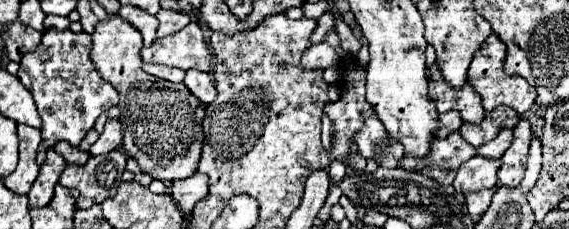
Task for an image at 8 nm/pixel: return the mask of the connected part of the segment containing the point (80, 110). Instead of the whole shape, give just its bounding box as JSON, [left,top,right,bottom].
[17,28,119,150]

